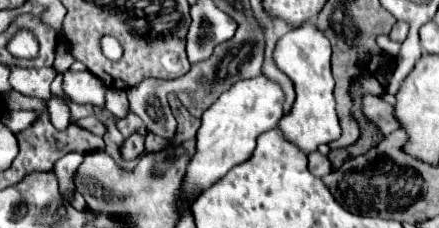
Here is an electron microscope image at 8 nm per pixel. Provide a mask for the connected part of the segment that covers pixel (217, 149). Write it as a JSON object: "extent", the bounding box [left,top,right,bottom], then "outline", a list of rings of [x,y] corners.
{"extent":[184,75,284,193],"outline":[[[266,75],[236,81],[226,93],[222,93],[220,99],[216,99],[216,103],[202,115],[202,127],[198,129],[196,135],[198,137],[196,153],[190,159],[184,181],[186,191],[202,193],[212,183],[216,183],[216,179],[226,175],[232,167],[250,159],[252,151],[256,149],[258,135],[274,129],[282,119],[284,115],[282,103],[284,103],[282,87],[276,81],[268,79]]]}

